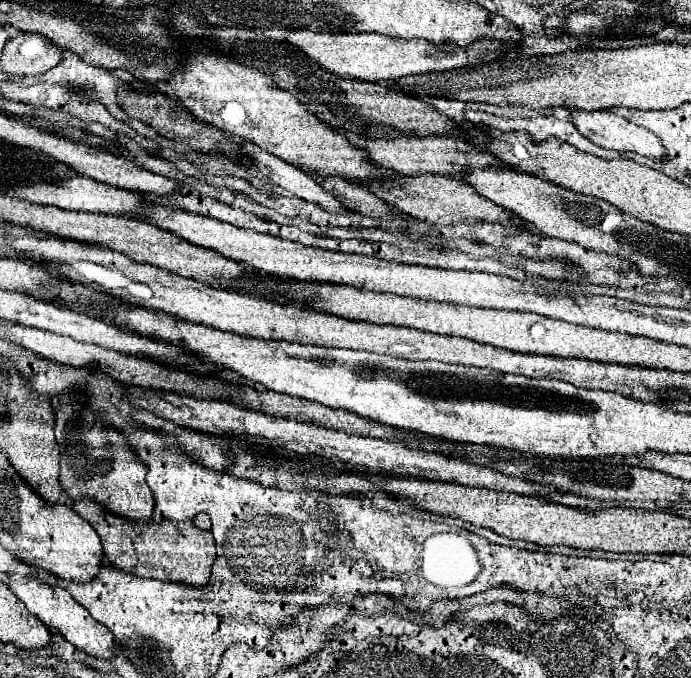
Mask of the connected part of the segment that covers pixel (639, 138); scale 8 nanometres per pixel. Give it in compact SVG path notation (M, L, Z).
M608 110L572 112L572 118L574 118L574 126L580 130L580 134L602 148L616 150L616 152L636 152L640 156L646 156L646 158L658 160L658 162L666 162L666 158L668 158L668 152L656 134L652 134L646 128L640 128L640 126L636 126L636 124L632 124L632 122L624 120L622 116L616 116Z

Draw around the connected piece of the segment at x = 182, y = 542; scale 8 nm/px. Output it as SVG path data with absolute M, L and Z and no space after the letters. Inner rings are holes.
M80 500L72 508L100 536L106 564L130 572L138 578L142 576L162 582L192 584L196 588L204 588L208 584L210 570L216 560L216 546L212 534L200 530L194 522L180 522L180 524L172 520L162 520L160 524L130 522L124 518L116 518L110 512L104 512L104 508L100 508L92 500Z

